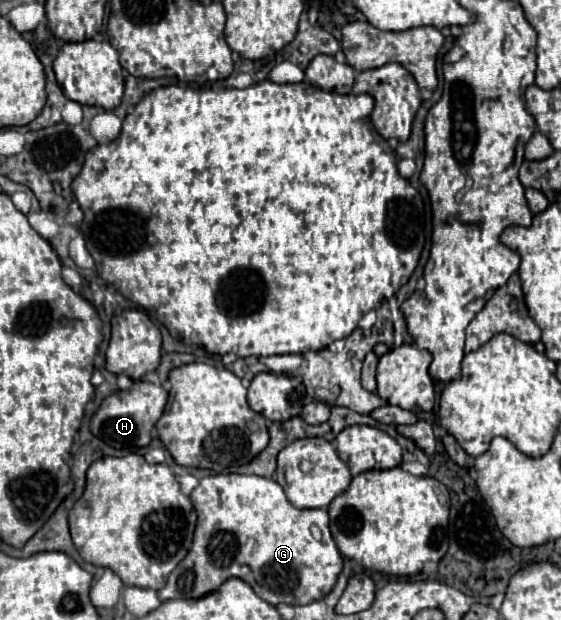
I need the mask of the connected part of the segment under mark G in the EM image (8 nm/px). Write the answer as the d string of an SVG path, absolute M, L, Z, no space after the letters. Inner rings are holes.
M215 474L207 476L199 482L199 486L191 492L193 508L197 512L197 528L189 554L179 562L179 566L169 574L165 588L161 588L159 600L173 598L201 598L213 590L217 590L227 578L235 576L247 582L249 586L259 588L259 596L271 604L279 604L285 596L321 600L335 586L341 570L343 558L337 552L337 544L329 532L329 515L327 509L295 508L283 488L273 478L263 476L247 476L247 474ZM231 492L239 492L241 500L237 508L235 496Z

